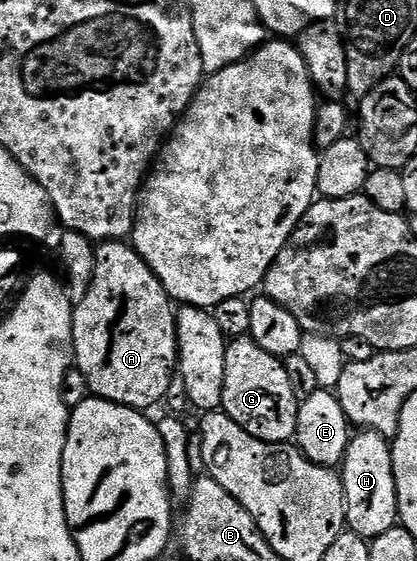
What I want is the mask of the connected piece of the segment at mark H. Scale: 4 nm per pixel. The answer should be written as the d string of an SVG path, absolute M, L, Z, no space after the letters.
M359 430L351 438L340 464L346 498L346 525L367 541L399 526L398 494L394 476L394 453L391 444L380 433Z

